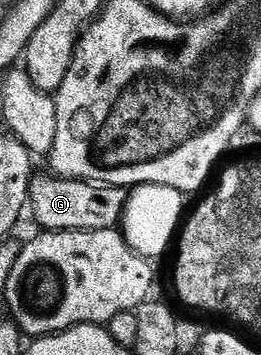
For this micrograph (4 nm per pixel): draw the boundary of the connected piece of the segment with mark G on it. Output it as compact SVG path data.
M53 174L35 175L30 182L29 211L34 211L34 220L39 229L48 232L91 232L92 230L117 229L122 223L122 212L126 208L127 189L111 184L91 184L89 180L64 180Z

